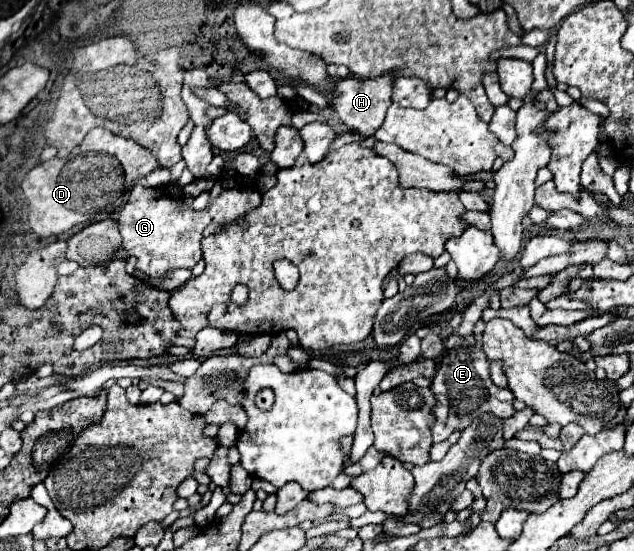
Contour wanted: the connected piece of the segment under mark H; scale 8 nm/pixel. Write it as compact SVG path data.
M387 72L381 78L373 80L361 80L361 78L343 78L333 84L333 88L327 92L327 96L335 96L331 100L331 106L337 110L339 118L355 132L363 136L373 136L375 130L383 124L385 112L391 106L391 88L393 88L393 72Z

